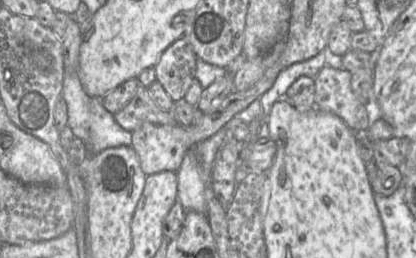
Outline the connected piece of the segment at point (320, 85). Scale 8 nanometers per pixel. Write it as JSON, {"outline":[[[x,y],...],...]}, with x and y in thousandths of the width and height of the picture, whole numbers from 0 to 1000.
{"outline":[[[793,233],[760,295],[757,411],[772,430],[810,446],[853,516],[877,516],[889,484],[885,411],[851,364],[844,337],[846,283],[825,264],[813,233]]]}

